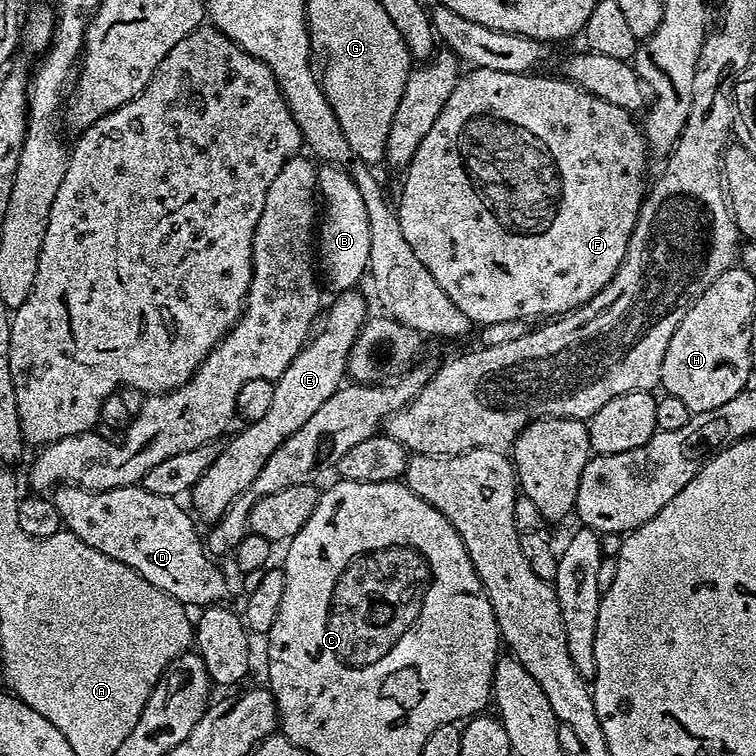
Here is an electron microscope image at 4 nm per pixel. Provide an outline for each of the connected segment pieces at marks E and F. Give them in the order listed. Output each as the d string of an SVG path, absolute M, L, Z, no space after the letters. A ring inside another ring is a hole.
M349 290L339 293L337 300L328 308L328 321L320 333L317 331L301 348L300 352L286 366L286 370L271 385L272 397L264 408L264 413L253 424L248 424L232 441L221 447L216 461L198 478L192 487L191 511L207 522L215 522L224 515L227 508L232 507L237 499L249 491L258 478L262 466L306 422L318 411L318 406L326 402L345 383L348 370L348 355L358 338L364 321L369 319L368 304L360 290ZM316 336L316 337L315 337ZM245 492L245 493L244 493Z
M473 67L472 73L461 75L456 81L453 93L449 95L449 100L442 108L442 112L438 114L437 121L431 127L430 132L422 139L421 145L418 146L417 152L414 154L412 161L407 164L404 176L404 189L400 192L400 219L398 225L405 235L406 242L410 244L414 253L422 260L423 266L430 270L442 290L449 295L458 309L462 310L466 317L472 320L476 326L499 326L502 323L510 323L512 321L528 322L531 316L544 316L540 318L559 318L565 313L573 312L577 308L583 307L588 300L594 298L595 295L610 282L615 276L615 272L619 268L619 264L624 260L627 252L627 243L630 242L631 231L634 230L635 219L638 218L638 210L646 195L646 182L644 184L644 152L646 156L646 141L641 125L632 121L633 113L625 108L619 108L611 105L610 102L604 101L600 97L596 97L592 93L585 92L576 84L572 84L569 80L552 76L536 76L540 74L525 74L522 72L499 72L498 70L482 69Z

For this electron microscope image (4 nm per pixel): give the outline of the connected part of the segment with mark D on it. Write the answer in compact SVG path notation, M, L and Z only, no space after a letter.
M140 484L111 488L109 492L92 492L89 488L79 486L60 486L51 493L50 499L56 503L63 527L67 531L86 542L86 546L96 548L102 554L134 569L141 578L150 582L150 586L162 590L171 599L179 600L185 606L211 606L225 599L223 596L228 592L228 580L224 577L223 570L212 564L213 557L206 551L201 535L200 538L196 535L188 518L189 511L186 508L184 510L179 499L150 494L150 490Z

